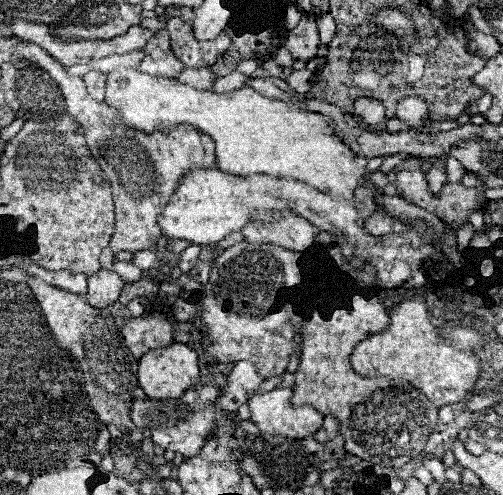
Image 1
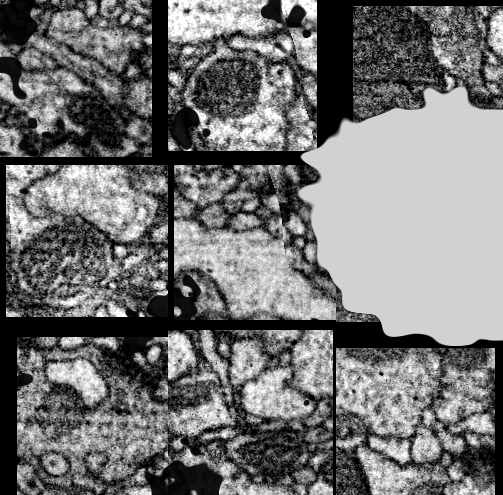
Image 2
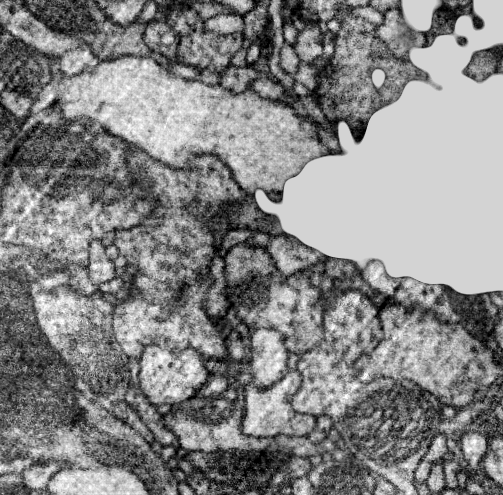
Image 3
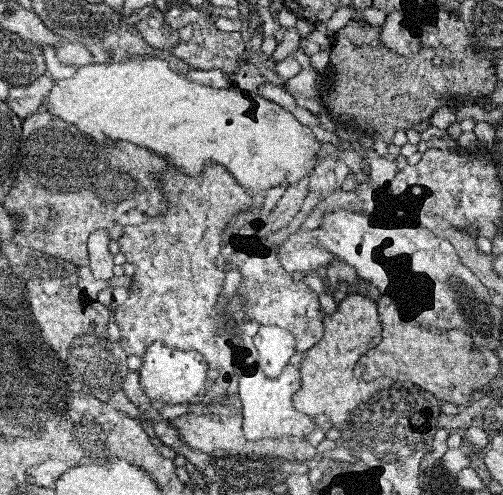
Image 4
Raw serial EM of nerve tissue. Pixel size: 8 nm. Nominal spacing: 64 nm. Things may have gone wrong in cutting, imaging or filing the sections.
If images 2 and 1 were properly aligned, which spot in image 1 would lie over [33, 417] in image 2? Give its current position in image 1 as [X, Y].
[348, 65]

